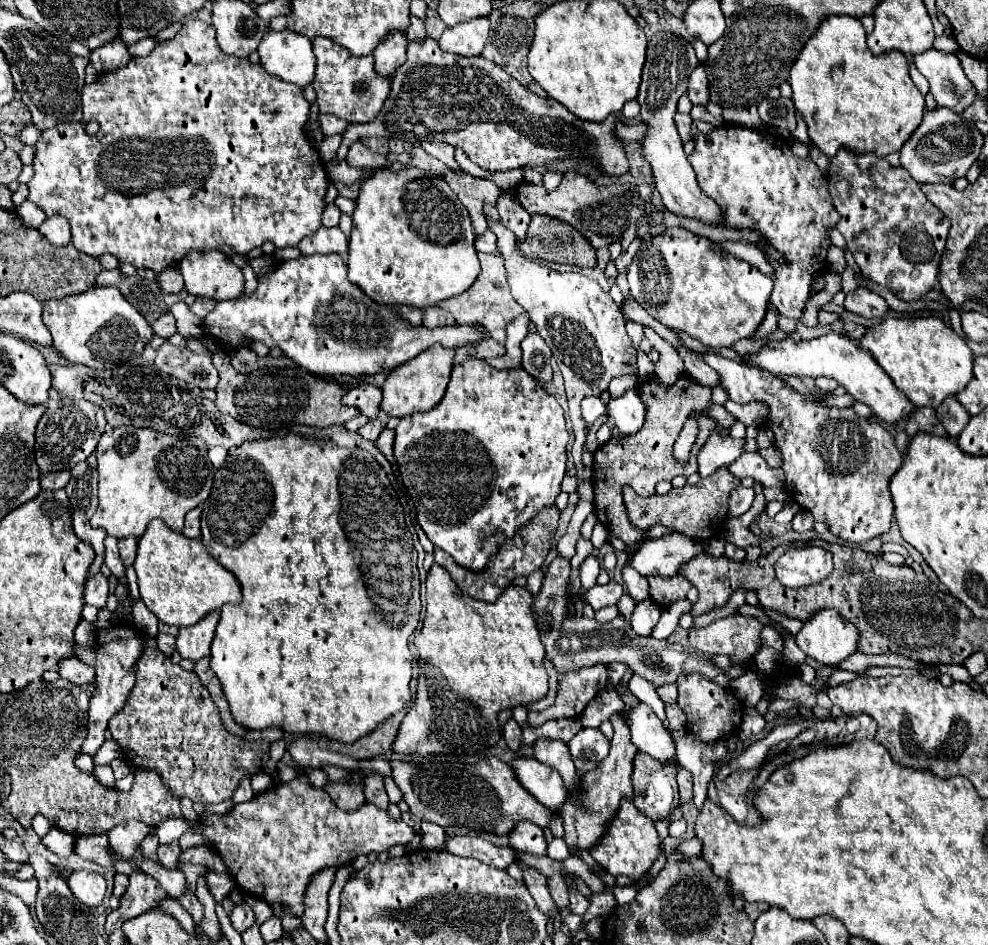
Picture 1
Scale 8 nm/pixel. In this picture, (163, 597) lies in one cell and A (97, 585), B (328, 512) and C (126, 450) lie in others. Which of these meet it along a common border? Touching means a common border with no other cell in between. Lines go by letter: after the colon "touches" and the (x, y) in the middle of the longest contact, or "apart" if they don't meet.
A: apart
B: touches (228, 570)
C: touches (164, 524)

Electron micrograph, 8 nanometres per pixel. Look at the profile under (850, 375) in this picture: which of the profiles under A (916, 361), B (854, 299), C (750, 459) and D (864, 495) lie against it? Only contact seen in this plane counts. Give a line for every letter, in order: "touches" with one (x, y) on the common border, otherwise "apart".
A: touches (886, 373)
B: apart
C: apart
D: touches (761, 369)

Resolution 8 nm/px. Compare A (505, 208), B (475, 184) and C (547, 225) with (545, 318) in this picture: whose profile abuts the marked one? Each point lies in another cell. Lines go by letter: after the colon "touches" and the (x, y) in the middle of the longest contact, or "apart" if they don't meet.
A: touches (510, 230)
B: touches (486, 222)
C: touches (519, 248)

